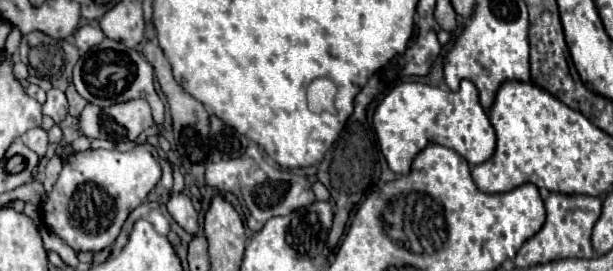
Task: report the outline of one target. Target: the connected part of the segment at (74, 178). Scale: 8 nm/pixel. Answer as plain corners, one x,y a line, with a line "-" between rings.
136,146
130,152
74,152
64,160
52,194
48,194
48,200
40,206
42,222
50,232
66,240
76,252
100,252
114,244
128,214
148,198
150,190
160,182
160,176
162,170
158,162
142,146

